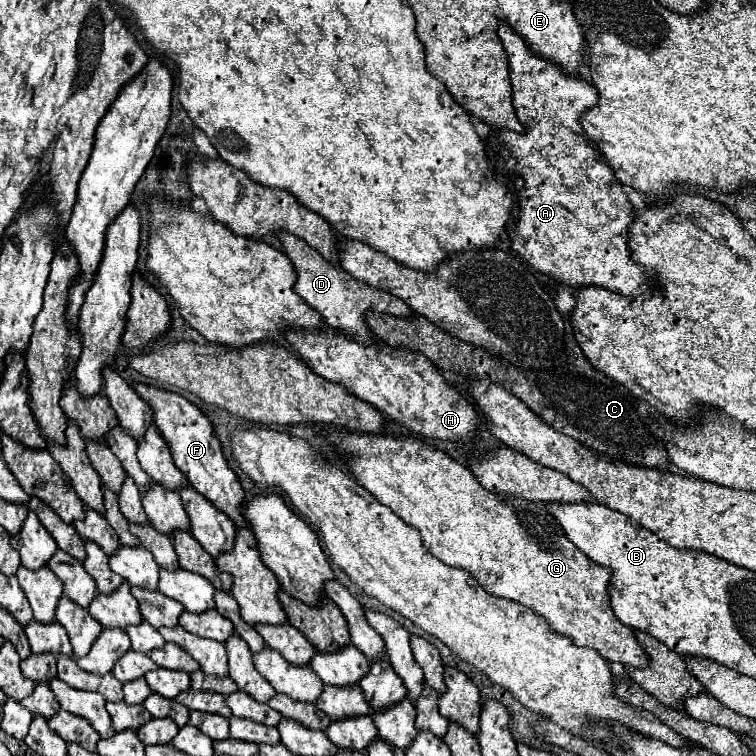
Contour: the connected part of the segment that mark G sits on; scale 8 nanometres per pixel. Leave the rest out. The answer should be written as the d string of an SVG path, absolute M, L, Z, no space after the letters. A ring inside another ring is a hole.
M332 431L328 441L336 447L348 449L348 455L352 457L348 467L356 475L358 483L366 487L382 505L390 507L400 519L404 519L404 523L410 523L414 529L418 529L424 547L436 559L452 567L466 569L488 593L522 603L540 615L554 633L572 639L572 643L580 647L596 649L606 661L622 663L626 667L648 667L648 655L636 641L634 631L622 625L610 607L610 569L592 563L576 545L572 545L564 529L546 507L526 499L486 491L468 467L460 465L444 451L430 449L420 439L394 439Z

